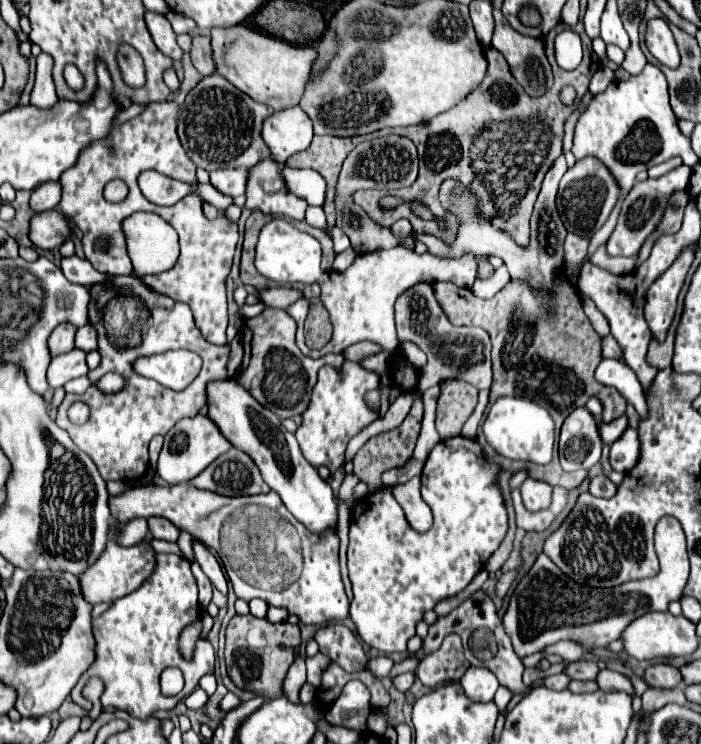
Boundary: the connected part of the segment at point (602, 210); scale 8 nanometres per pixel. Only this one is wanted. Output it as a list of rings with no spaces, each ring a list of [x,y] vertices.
[[[590,156],[584,160],[578,160],[562,176],[558,198],[556,198],[558,212],[560,212],[560,218],[566,226],[566,230],[580,234],[584,238],[590,238],[592,232],[596,232],[608,220],[608,216],[614,210],[620,194],[622,194],[622,190],[620,190],[616,178],[600,160],[590,158]]]

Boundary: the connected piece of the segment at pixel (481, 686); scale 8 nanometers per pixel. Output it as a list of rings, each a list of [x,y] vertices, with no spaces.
[[[470,666],[462,680],[460,680],[462,688],[464,688],[464,694],[474,700],[474,702],[488,702],[494,698],[496,690],[498,690],[498,680],[492,672],[488,672],[488,668],[476,668],[476,666]]]

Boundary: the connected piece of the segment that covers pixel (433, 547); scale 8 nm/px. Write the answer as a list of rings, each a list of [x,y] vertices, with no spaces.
[[[454,436],[438,442],[424,464],[422,474],[422,498],[434,514],[434,524],[424,534],[418,534],[410,528],[402,508],[392,496],[392,486],[378,488],[356,502],[350,520],[348,544],[348,572],[354,590],[350,618],[358,630],[358,636],[368,646],[386,654],[404,652],[408,638],[414,636],[416,622],[422,620],[422,612],[432,610],[438,600],[464,590],[484,568],[486,560],[500,546],[508,532],[508,514],[498,484],[500,472],[504,472],[502,466],[490,462],[484,448],[476,440]]]

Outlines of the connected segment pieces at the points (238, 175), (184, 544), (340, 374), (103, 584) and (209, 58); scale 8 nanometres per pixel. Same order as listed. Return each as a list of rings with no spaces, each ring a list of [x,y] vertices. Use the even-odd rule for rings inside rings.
[[[232,168],[232,170],[214,170],[210,172],[210,182],[228,196],[240,196],[246,192],[248,168]]]
[[[180,531],[177,544],[180,550],[182,550],[182,553],[186,556],[186,558],[189,561],[192,561],[194,559],[194,553],[192,548],[192,544],[193,544],[192,536],[186,531]]]
[[[344,362],[342,370],[334,370],[332,366],[320,368],[310,406],[302,416],[302,426],[296,430],[302,454],[314,468],[326,466],[330,472],[334,472],[344,464],[344,450],[348,440],[380,416],[378,410],[372,410],[364,402],[366,392],[374,390],[378,384],[378,374],[368,372],[366,368],[352,362]]]
[[[150,538],[138,542],[136,546],[130,546],[130,548],[116,546],[116,542],[110,540],[104,550],[104,556],[100,556],[100,560],[96,560],[96,564],[92,564],[92,568],[88,568],[88,572],[80,574],[84,598],[90,604],[114,602],[120,596],[126,596],[128,592],[134,592],[136,588],[140,588],[154,574],[154,570],[156,570],[156,552],[150,544]]]
[[[194,36],[192,38],[192,50],[190,50],[192,62],[196,66],[196,70],[204,76],[210,76],[216,72],[216,64],[214,64],[214,56],[212,56],[212,46],[210,46],[210,38],[208,36]]]

